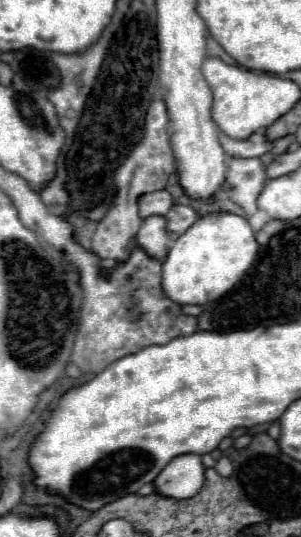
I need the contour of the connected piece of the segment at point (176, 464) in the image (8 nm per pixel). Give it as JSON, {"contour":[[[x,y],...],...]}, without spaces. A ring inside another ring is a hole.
{"contour":[[[178,455],[174,457],[154,481],[160,495],[172,499],[194,497],[204,483],[204,465],[200,455]]]}

